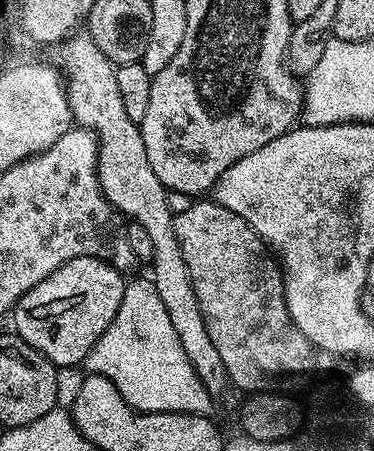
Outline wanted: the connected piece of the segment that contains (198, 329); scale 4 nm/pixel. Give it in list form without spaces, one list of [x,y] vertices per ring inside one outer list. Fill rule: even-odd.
[[[78,36],[67,37],[56,49],[59,65],[57,68],[64,78],[66,97],[70,101],[71,118],[81,128],[92,129],[98,139],[98,182],[110,204],[122,214],[123,218],[140,222],[144,231],[148,231],[148,236],[152,238],[154,254],[148,265],[149,268],[154,268],[152,280],[156,287],[156,295],[160,295],[160,300],[164,302],[164,307],[172,319],[172,331],[176,331],[176,339],[180,339],[180,345],[184,347],[184,353],[188,355],[188,361],[192,363],[200,383],[211,397],[221,398],[221,393],[230,385],[230,376],[224,367],[224,359],[220,359],[220,351],[216,351],[216,346],[208,335],[206,320],[200,311],[200,299],[196,299],[196,291],[188,275],[188,263],[184,263],[184,251],[176,239],[174,213],[172,208],[170,209],[171,198],[168,196],[168,190],[160,183],[160,179],[156,179],[152,171],[152,163],[148,163],[148,151],[144,151],[144,139],[139,122],[128,119],[128,114],[124,112],[124,103],[120,100],[120,90],[116,83],[115,65],[100,51],[100,47],[96,47],[96,43],[90,36]]]

